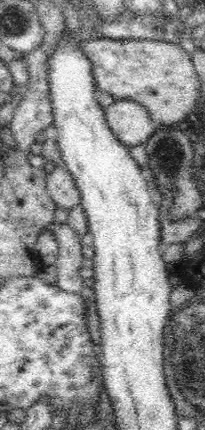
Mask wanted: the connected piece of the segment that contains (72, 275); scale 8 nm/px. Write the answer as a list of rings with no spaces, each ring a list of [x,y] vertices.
[[[53,224],[51,232],[59,245],[59,256],[55,264],[58,269],[56,287],[64,292],[78,293],[84,287],[80,276],[82,266],[81,237],[70,226]]]

